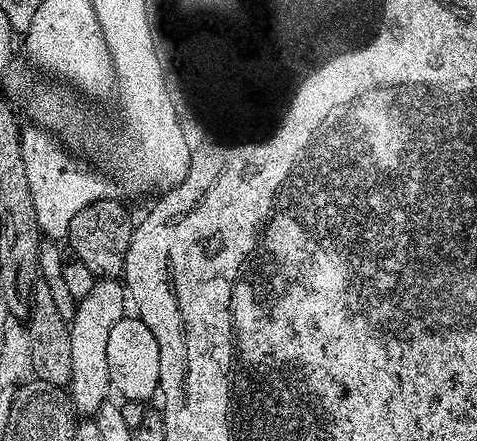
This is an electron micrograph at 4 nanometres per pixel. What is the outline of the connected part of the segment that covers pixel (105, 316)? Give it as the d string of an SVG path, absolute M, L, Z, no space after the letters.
M97 279L87 297L76 302L73 316L69 321L71 335L71 379L67 392L74 410L81 415L95 415L104 401L110 400L111 386L107 371L107 339L111 327L126 316L125 289L117 279Z

